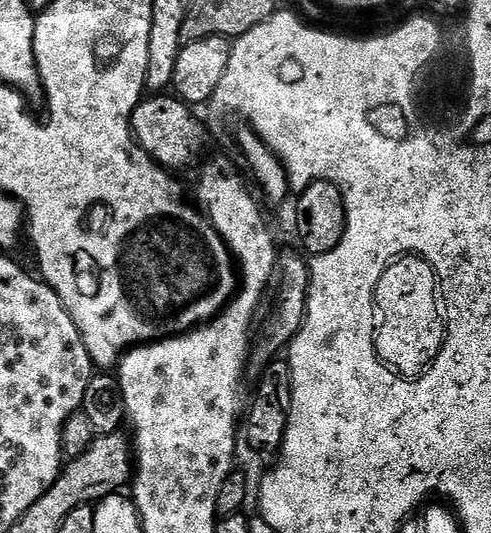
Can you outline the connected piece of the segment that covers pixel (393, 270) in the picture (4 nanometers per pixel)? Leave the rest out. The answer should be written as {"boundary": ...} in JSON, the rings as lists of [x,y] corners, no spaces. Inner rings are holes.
{"boundary":[[[419,255],[395,259],[382,272],[378,288],[374,290],[374,302],[377,319],[374,347],[379,359],[387,365],[398,363],[396,375],[399,380],[424,377],[437,366],[440,351],[448,341],[448,300],[440,285],[438,267]]]}

